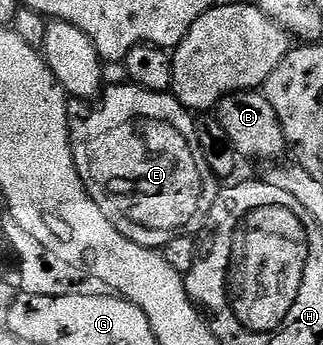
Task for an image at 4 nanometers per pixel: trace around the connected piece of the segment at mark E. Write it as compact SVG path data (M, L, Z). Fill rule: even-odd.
M124 82L125 84L113 84L104 89L100 93L99 98L94 99L92 102L86 102L84 99L77 98L70 103L69 106L69 141L71 142L71 150L73 151L73 157L75 158L75 166L79 170L79 178L83 182L83 186L91 194L91 198L95 202L95 206L99 206L99 210L103 210L103 214L107 218L107 222L111 222L111 226L115 226L115 230L119 230L119 234L123 234L131 242L135 242L139 246L144 248L151 248L154 250L164 250L167 246L165 238L149 238L147 232L163 232L163 230L169 230L181 222L185 222L193 210L195 210L195 204L197 204L197 190L199 190L199 180L197 180L197 170L195 170L195 160L191 160L189 156L189 150L185 146L185 142L179 138L179 136L139 136L139 126L137 126L137 112L141 114L157 114L157 110L165 110L171 106L169 102L168 91L163 91L163 98L157 98L157 92L155 98L149 98L149 94L145 94L145 88L142 88L140 84L132 82Z

